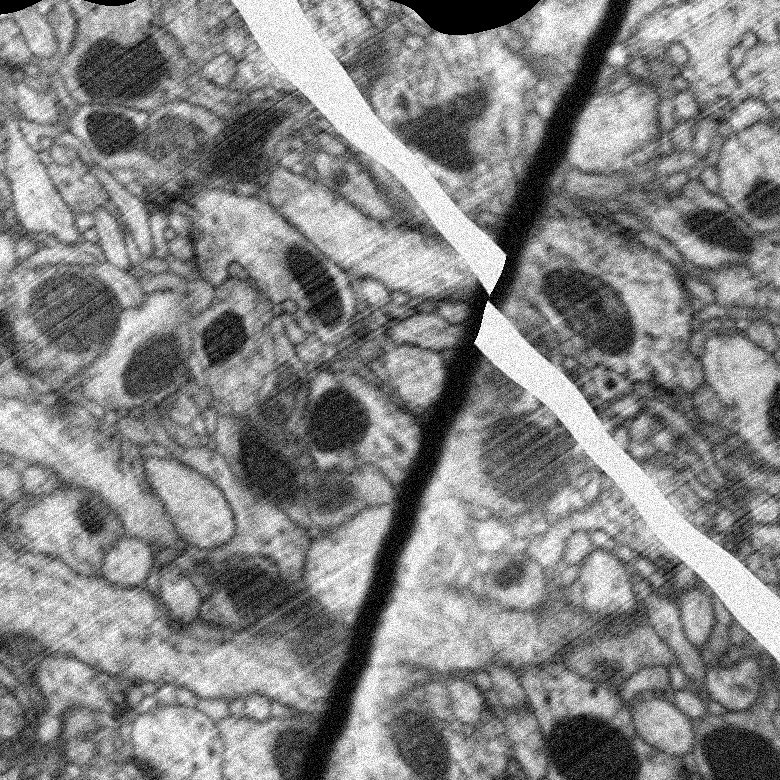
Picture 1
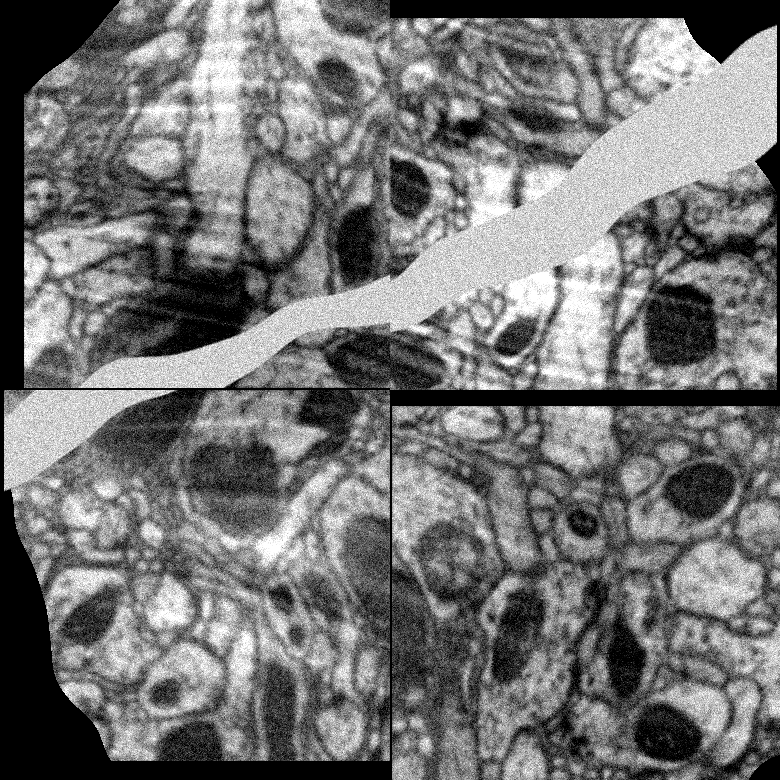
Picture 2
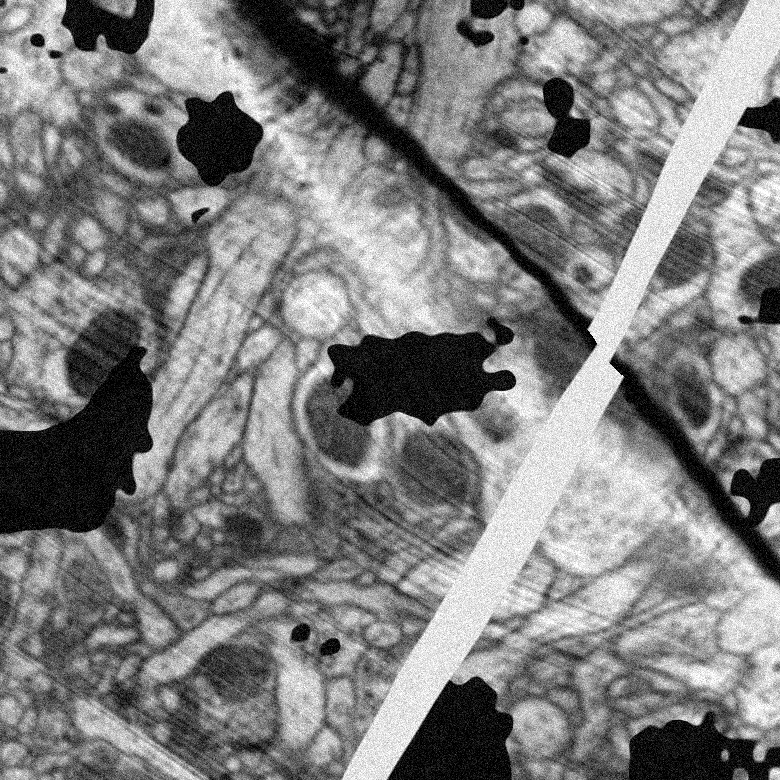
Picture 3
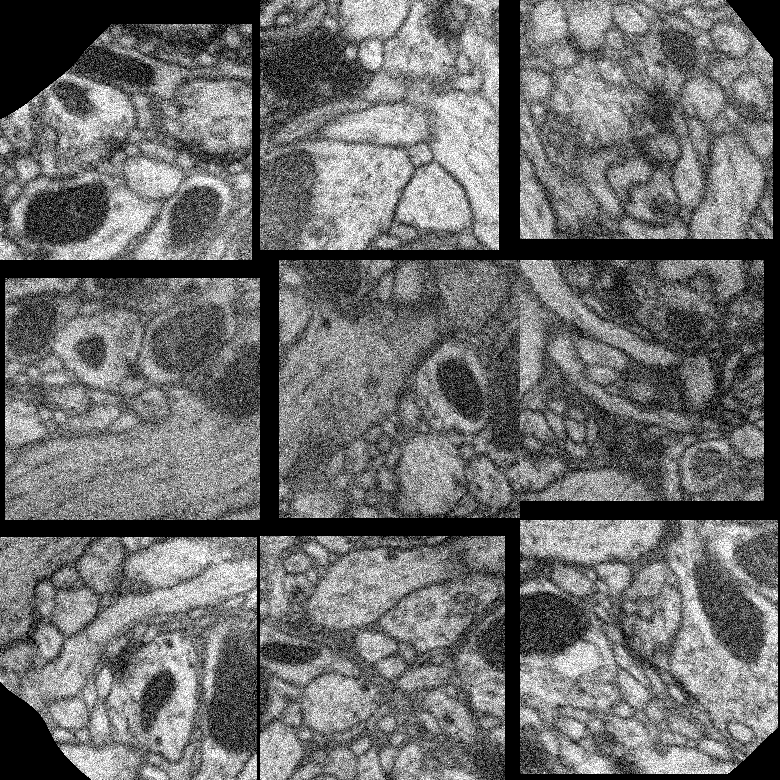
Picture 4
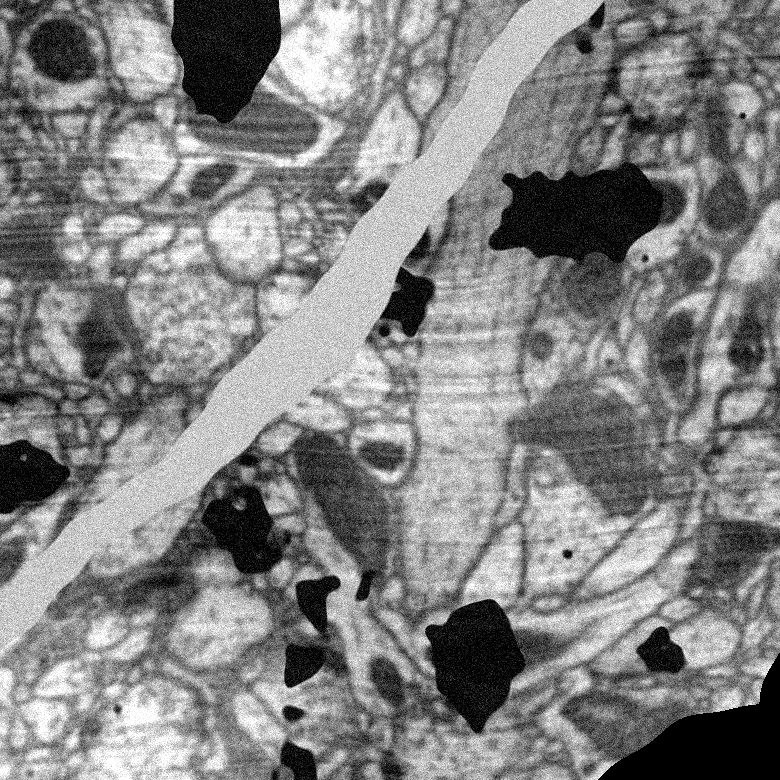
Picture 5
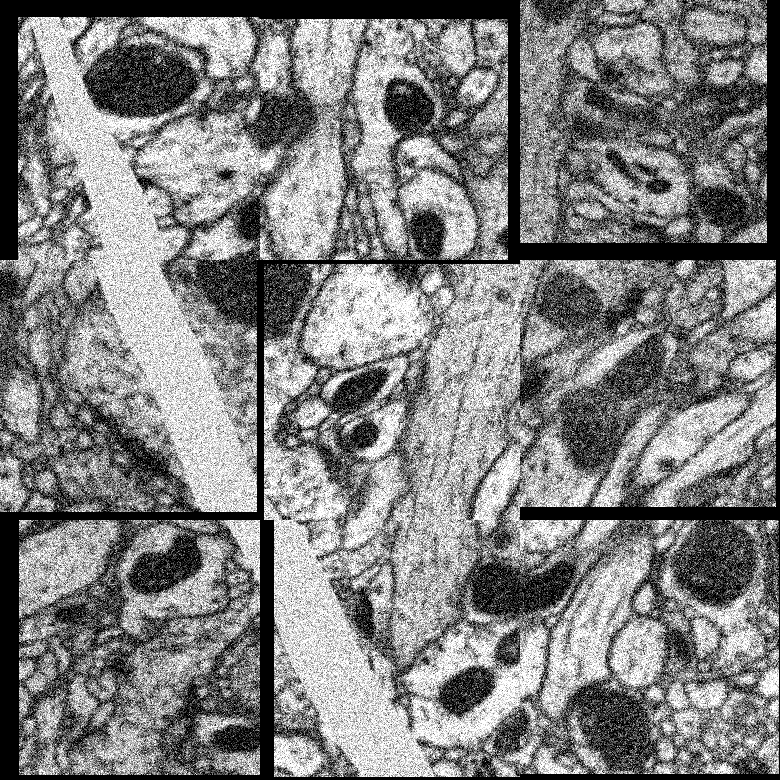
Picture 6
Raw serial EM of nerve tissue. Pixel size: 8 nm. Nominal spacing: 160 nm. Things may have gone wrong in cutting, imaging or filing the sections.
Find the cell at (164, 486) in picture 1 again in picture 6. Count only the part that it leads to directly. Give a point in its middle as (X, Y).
(493, 497)

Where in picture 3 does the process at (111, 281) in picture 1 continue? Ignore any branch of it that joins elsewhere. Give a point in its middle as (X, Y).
(240, 597)

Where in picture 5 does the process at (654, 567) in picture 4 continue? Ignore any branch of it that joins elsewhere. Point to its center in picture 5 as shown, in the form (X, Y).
(93, 409)

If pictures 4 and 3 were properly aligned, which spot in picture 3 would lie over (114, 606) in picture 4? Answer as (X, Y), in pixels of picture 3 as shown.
(364, 66)

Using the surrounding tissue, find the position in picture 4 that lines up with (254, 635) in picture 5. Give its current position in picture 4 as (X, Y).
(648, 362)

